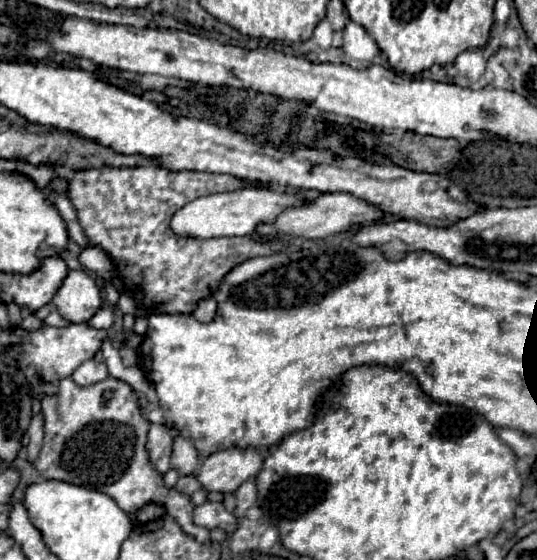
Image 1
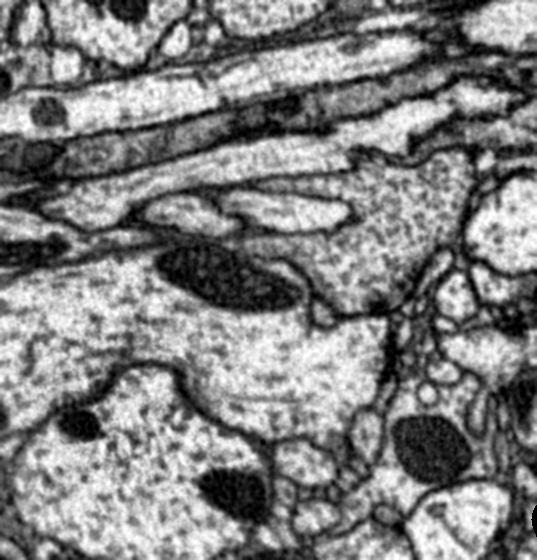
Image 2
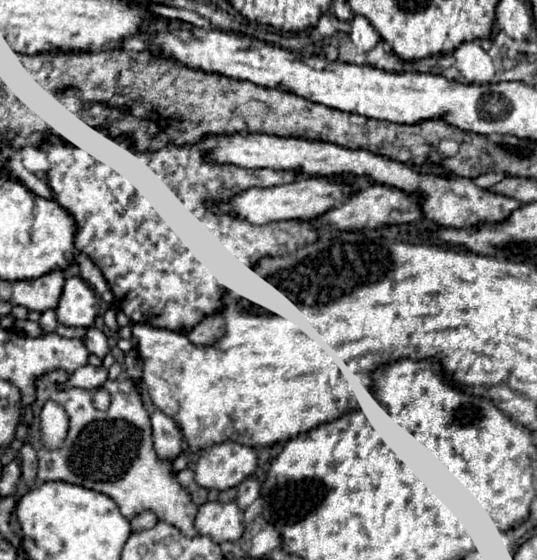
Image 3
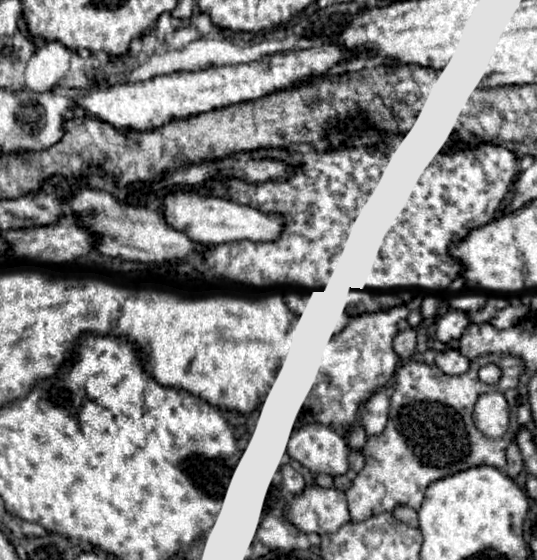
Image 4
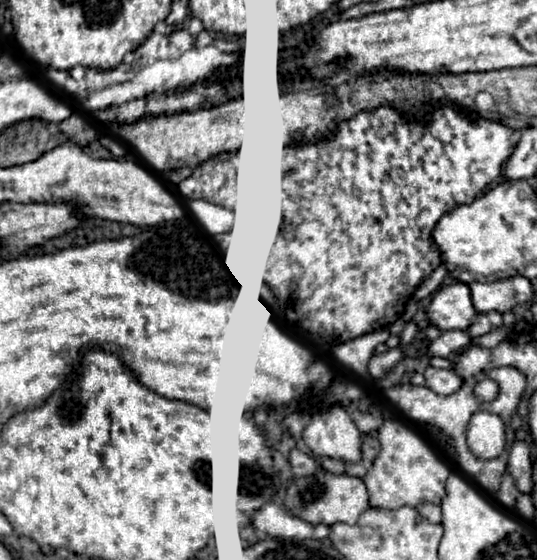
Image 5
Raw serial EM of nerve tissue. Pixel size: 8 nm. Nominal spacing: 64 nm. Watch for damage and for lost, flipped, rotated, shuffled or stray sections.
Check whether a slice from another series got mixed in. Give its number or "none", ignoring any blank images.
none

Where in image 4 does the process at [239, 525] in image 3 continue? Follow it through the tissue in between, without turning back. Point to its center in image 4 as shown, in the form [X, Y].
[317, 509]

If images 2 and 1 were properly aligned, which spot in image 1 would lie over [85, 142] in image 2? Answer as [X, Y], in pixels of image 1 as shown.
[451, 142]

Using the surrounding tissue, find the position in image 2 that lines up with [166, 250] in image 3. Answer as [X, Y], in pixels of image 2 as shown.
[360, 241]

